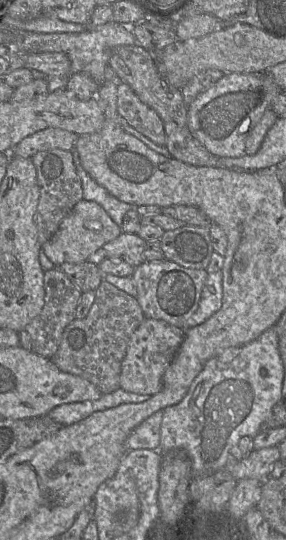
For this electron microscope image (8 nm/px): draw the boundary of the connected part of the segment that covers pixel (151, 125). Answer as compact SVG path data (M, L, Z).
M118 82L117 108L121 119L157 145L166 145L164 125L159 115L144 104L129 85Z

